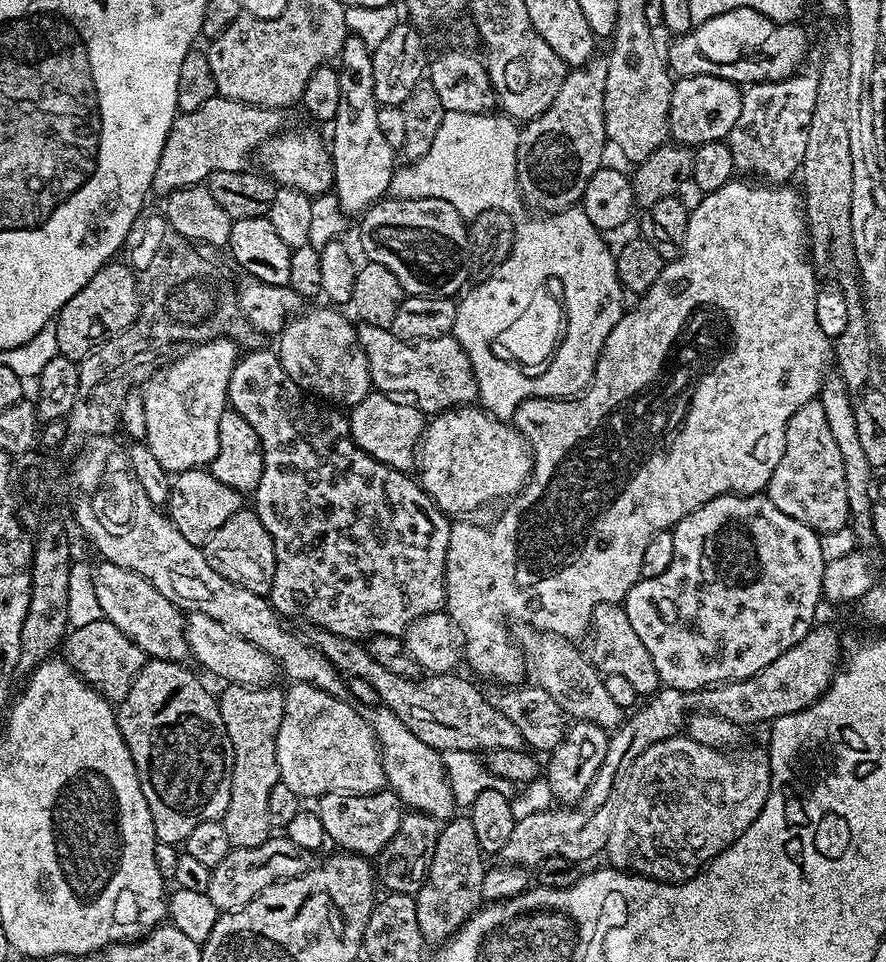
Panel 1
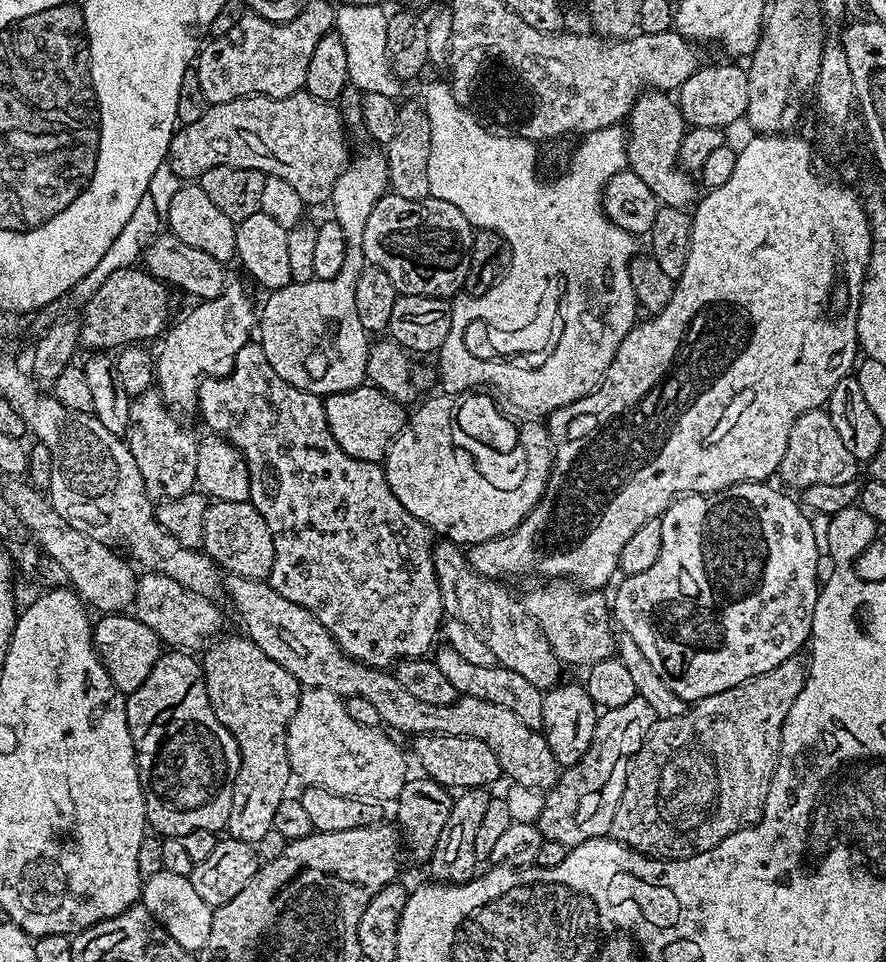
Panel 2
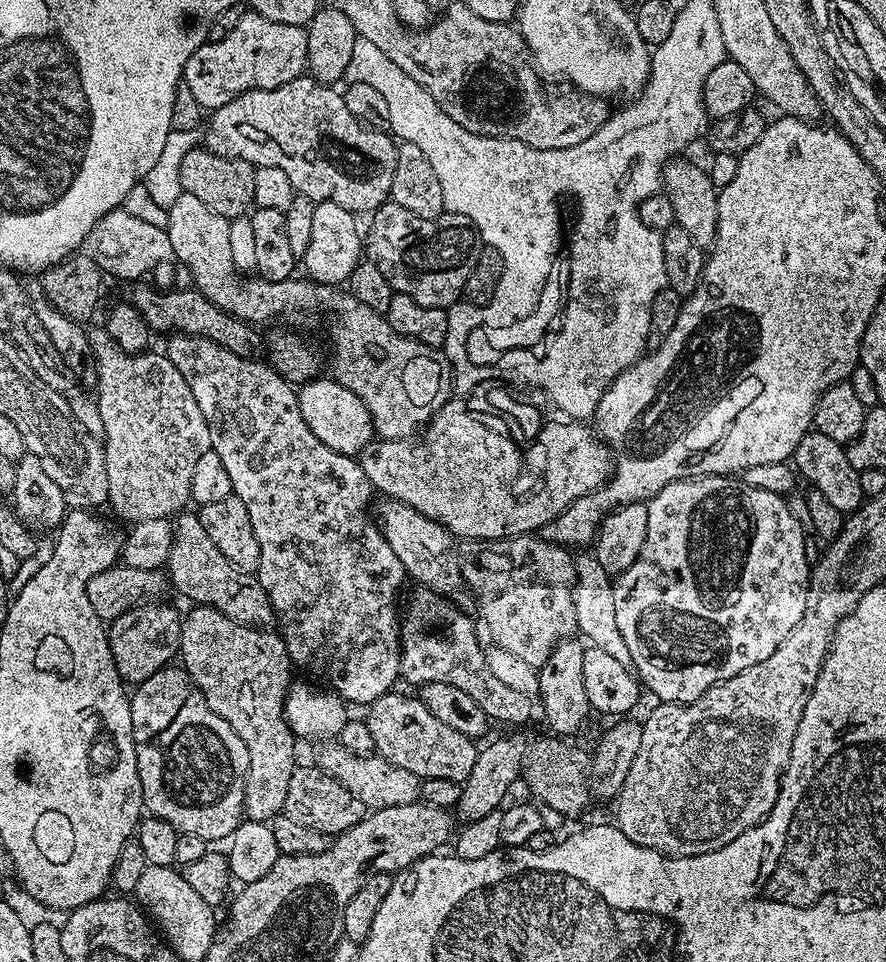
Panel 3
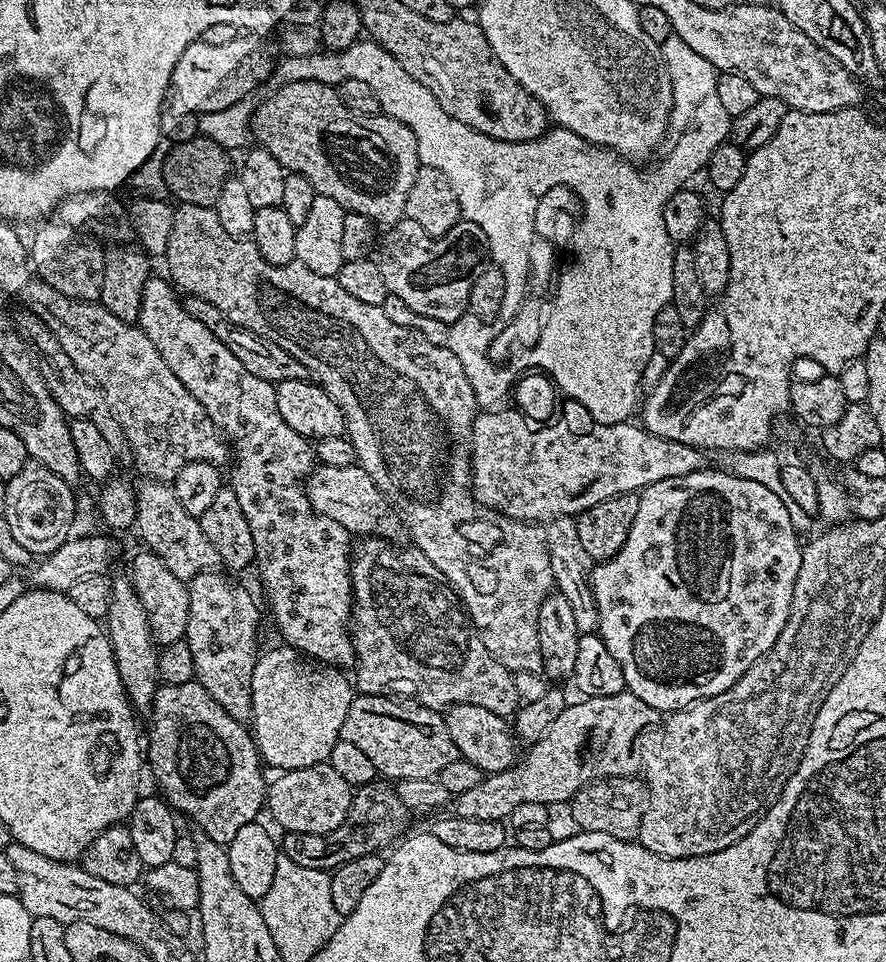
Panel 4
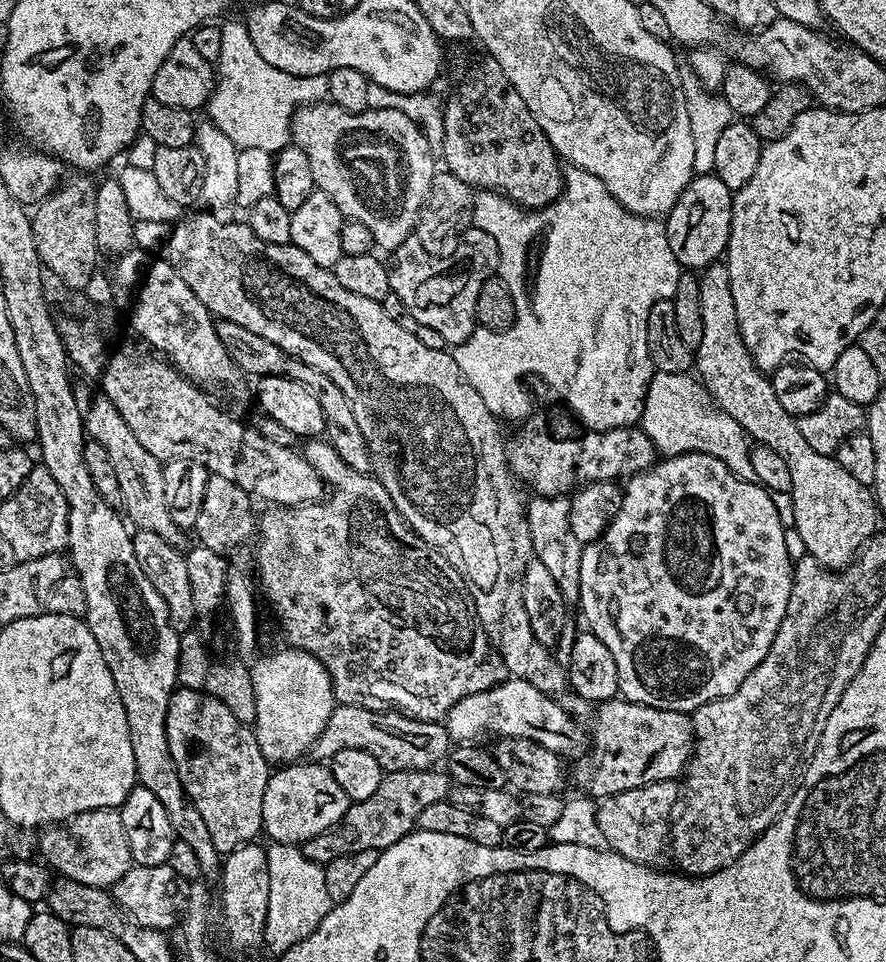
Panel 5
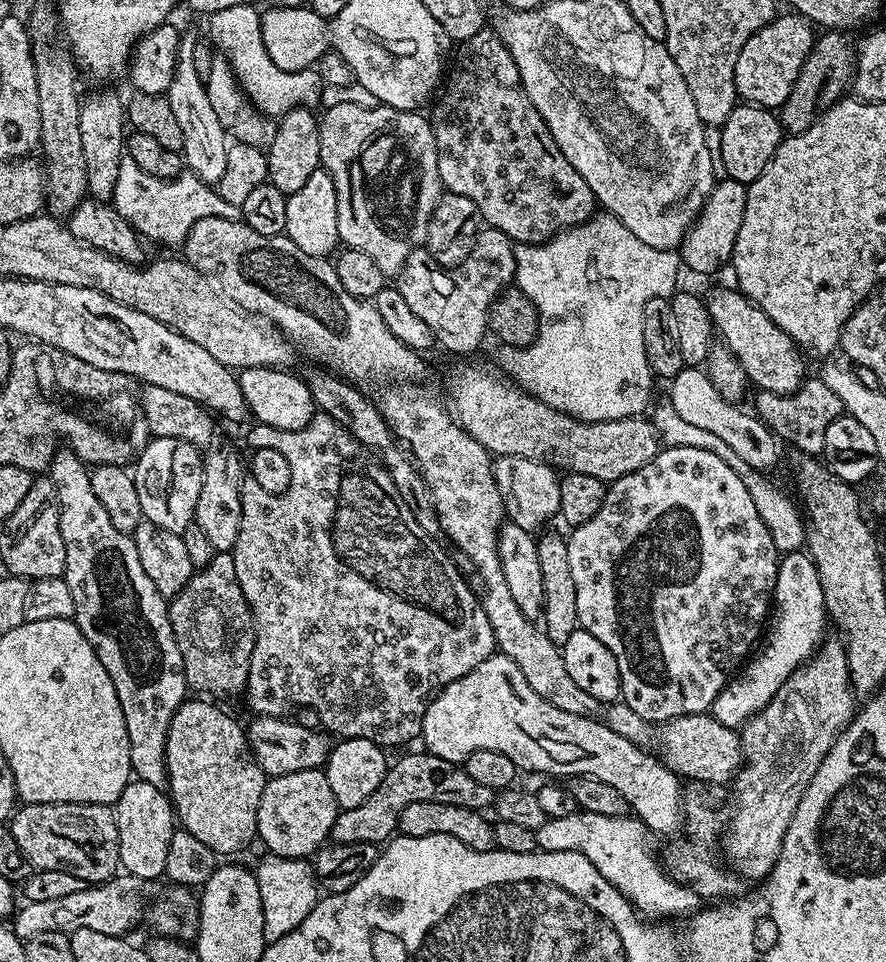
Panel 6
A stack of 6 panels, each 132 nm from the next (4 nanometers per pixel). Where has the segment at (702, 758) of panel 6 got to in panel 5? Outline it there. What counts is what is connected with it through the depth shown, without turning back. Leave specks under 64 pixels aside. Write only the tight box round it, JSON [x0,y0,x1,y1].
[575,698,694,798]

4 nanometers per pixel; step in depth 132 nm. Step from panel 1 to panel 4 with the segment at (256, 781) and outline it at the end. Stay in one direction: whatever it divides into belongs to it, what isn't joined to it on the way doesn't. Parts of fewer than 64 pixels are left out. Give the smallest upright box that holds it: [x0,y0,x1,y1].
[183,570,260,722]

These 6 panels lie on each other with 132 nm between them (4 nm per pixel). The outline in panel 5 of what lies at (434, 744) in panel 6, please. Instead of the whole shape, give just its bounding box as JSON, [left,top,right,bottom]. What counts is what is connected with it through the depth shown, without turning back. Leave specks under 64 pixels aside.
[446,678,586,758]

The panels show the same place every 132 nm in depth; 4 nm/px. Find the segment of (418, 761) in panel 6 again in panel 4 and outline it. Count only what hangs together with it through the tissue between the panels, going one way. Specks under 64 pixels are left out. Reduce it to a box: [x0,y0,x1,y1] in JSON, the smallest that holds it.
[282,783,410,873]

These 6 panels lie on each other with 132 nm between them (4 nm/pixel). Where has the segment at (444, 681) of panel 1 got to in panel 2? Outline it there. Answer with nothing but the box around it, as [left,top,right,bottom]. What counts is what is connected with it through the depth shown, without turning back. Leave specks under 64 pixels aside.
[226,575,562,790]

